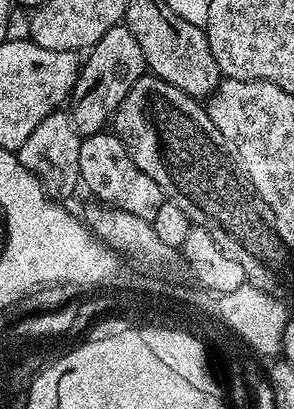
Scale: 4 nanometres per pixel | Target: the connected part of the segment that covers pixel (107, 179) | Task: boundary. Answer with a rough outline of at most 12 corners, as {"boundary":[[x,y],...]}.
{"boundary":[[111,130],[80,141],[95,199],[152,220],[165,202]]}

